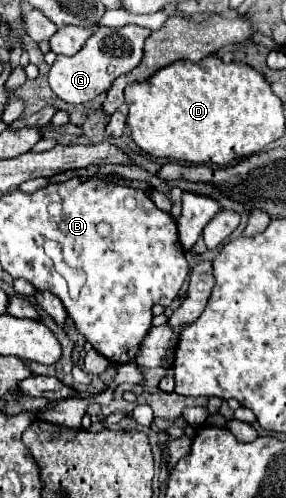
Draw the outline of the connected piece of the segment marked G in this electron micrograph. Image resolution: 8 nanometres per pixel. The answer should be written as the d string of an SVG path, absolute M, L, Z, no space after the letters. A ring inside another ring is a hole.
M124 25L120 29L110 29L110 27L100 27L92 37L86 39L82 49L72 55L58 55L48 81L52 91L66 103L78 105L92 101L96 95L106 93L112 85L112 81L124 73L130 73L134 67L138 67L142 59L142 47L144 39L150 35L150 29L138 27L138 25Z

